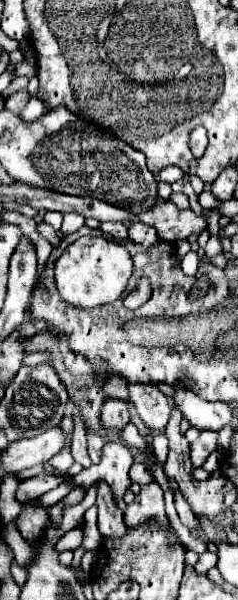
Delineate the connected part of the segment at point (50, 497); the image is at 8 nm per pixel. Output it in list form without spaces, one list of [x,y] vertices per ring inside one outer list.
[[[61,485],[61,487],[57,487],[57,489],[51,489],[51,491],[47,491],[43,497],[39,497],[39,505],[41,505],[41,507],[49,507],[49,505],[61,501],[69,491],[71,491],[71,489],[69,489],[67,485]]]

